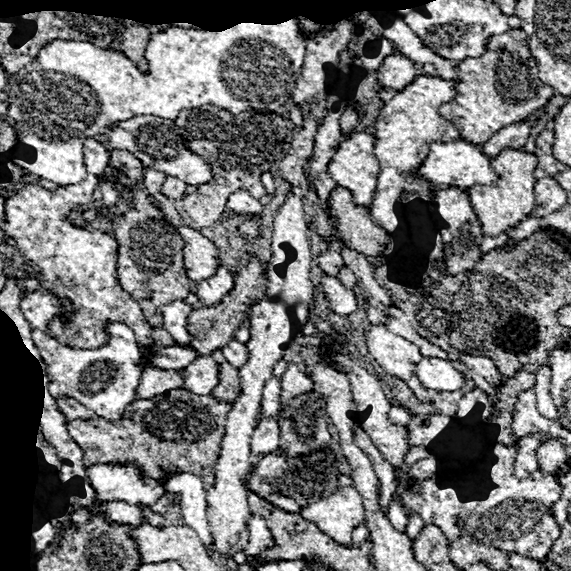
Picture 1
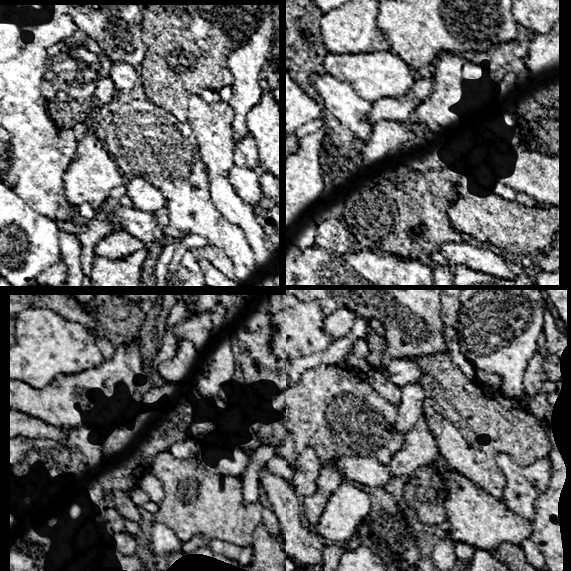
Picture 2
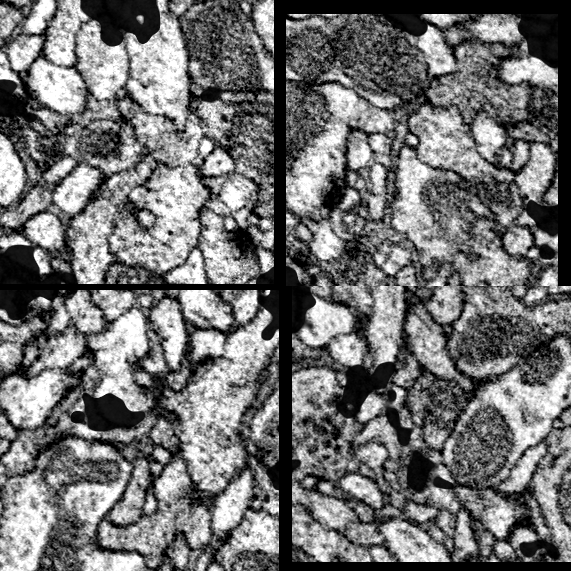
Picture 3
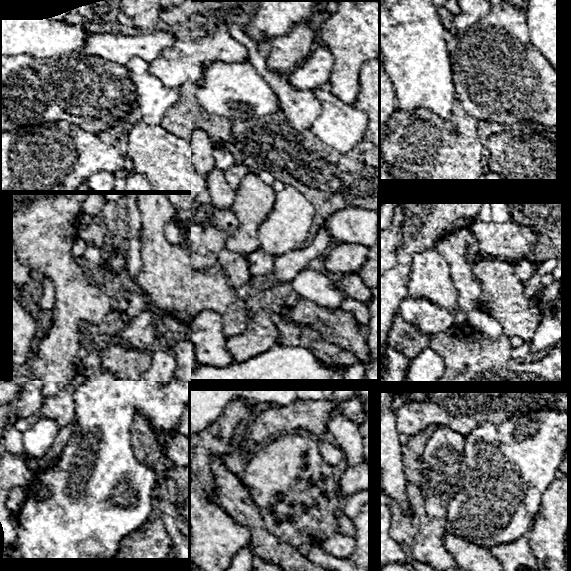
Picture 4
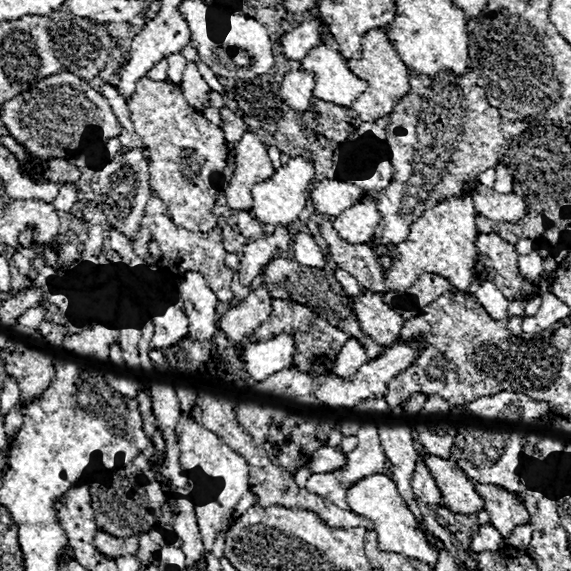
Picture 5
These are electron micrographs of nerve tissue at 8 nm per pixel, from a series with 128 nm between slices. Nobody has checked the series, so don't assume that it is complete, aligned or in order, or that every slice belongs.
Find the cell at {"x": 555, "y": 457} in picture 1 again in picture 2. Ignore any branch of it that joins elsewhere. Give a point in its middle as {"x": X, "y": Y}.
{"x": 401, "y": 372}

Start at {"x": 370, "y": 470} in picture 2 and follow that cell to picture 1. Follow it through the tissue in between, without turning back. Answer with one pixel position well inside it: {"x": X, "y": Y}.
{"x": 521, "y": 570}

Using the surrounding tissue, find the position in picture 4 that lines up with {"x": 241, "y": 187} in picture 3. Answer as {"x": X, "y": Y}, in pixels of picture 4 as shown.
{"x": 527, "y": 233}

